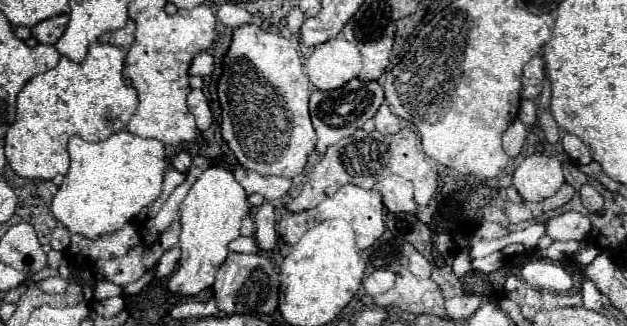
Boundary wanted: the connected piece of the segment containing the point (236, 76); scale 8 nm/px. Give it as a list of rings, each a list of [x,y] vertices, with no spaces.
[[[248,22],[234,30],[232,42],[222,58],[222,74],[216,84],[218,100],[222,106],[222,138],[230,146],[236,160],[258,172],[258,174],[278,174],[292,178],[300,174],[306,164],[308,154],[314,152],[316,134],[310,122],[309,99],[313,86],[304,70],[304,60],[296,46],[289,39]]]

